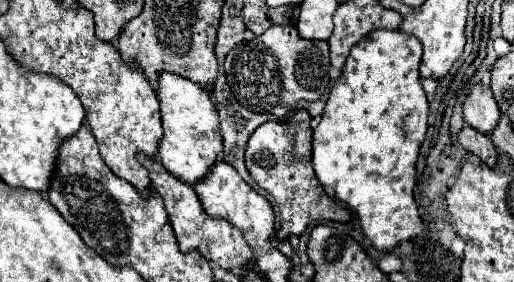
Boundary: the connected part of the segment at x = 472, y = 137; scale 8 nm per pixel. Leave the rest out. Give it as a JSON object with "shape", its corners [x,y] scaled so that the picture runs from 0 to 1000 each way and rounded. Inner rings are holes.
{"shape":[[[903,447],[903,454],[895,461],[895,475],[891,475],[891,496],[895,496],[895,511],[903,518],[903,532],[930,546],[942,582],[949,582],[949,589],[961,589],[961,582],[965,582],[969,546],[965,546],[965,525],[961,525],[957,496],[953,496],[946,475],[930,468],[926,454]]]}

